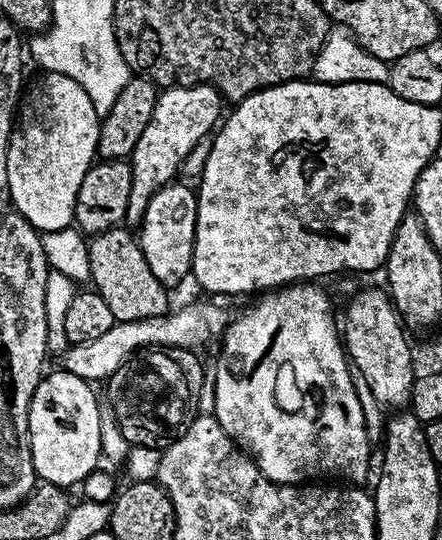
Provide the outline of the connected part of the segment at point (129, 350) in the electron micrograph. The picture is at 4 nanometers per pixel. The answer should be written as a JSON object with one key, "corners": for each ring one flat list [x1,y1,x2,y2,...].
{"corners":[[188,304,185,308,169,310,158,318,142,318,130,322,117,322,102,334,102,338,94,338,94,342,82,342,71,345,62,354,63,371,72,372,78,378,89,382,107,381,122,365,137,355,139,348,148,348,157,344,160,350,196,350,199,344,206,343,208,336,223,337,225,328,230,323,227,316,216,304]]}

